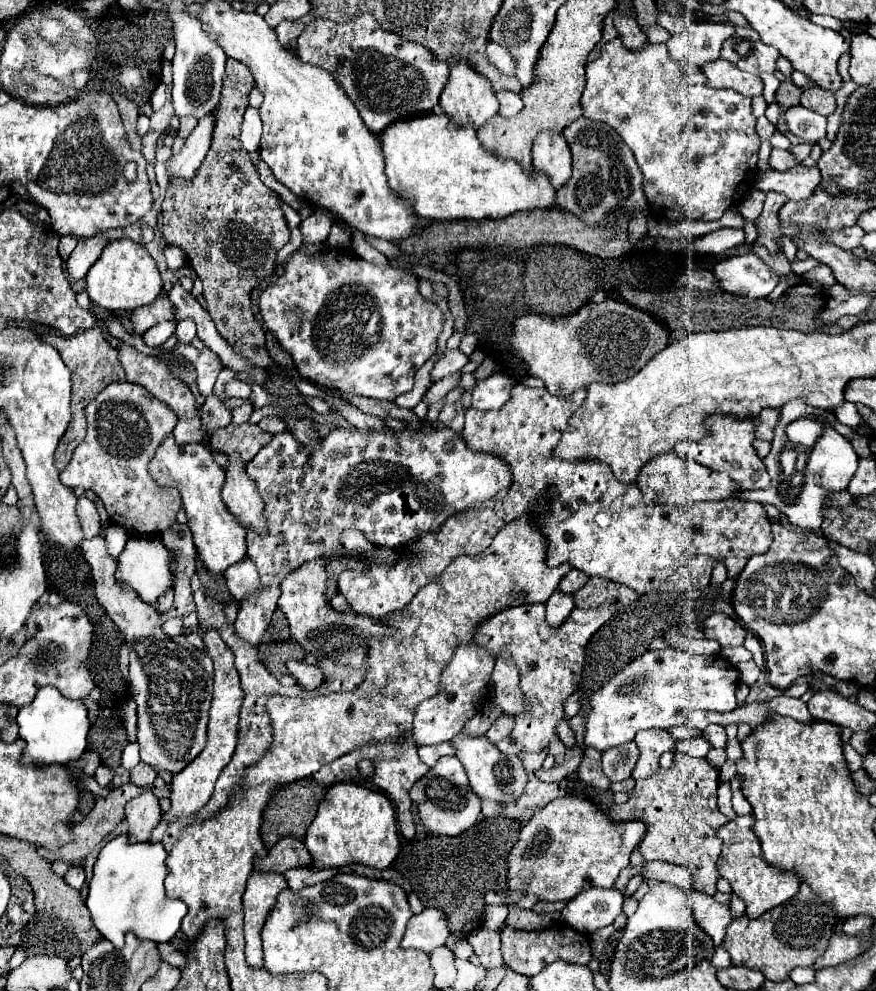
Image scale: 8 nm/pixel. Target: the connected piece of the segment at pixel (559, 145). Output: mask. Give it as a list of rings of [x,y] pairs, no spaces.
[[[544,130],[532,144],[532,166],[546,172],[556,190],[568,182],[572,166],[572,154],[564,140],[562,134]]]

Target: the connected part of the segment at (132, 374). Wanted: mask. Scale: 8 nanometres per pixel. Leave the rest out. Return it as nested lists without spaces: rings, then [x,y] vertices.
[[[120,342],[118,346],[119,360],[126,372],[126,380],[132,384],[140,384],[144,386],[152,396],[156,396],[160,402],[164,402],[166,406],[170,406],[174,410],[174,414],[178,416],[178,424],[174,428],[174,440],[178,444],[190,444],[190,442],[202,442],[206,438],[206,428],[200,422],[200,410],[196,404],[194,394],[190,392],[190,388],[176,376],[172,376],[170,368],[166,366],[164,360],[160,358],[152,358],[152,356],[144,356],[140,354],[134,346],[130,346],[128,342]]]

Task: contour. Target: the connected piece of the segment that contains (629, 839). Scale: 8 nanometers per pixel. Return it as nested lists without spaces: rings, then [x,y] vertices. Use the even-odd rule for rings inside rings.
[[[564,796],[544,806],[520,830],[520,838],[508,858],[508,888],[514,892],[534,894],[540,902],[568,902],[588,888],[612,888],[620,870],[630,864],[630,854],[644,838],[644,822],[612,822],[590,800],[580,796]]]

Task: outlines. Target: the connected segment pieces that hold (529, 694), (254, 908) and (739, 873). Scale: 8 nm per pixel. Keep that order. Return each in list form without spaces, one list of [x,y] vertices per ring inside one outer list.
[[[524,604],[524,606],[508,608],[502,614],[492,616],[478,626],[478,632],[474,634],[474,642],[480,642],[480,646],[488,648],[490,654],[494,654],[494,656],[502,648],[508,648],[508,652],[514,658],[514,664],[520,670],[520,688],[526,696],[526,712],[516,716],[516,726],[512,730],[512,734],[496,744],[500,752],[510,754],[510,756],[520,754],[520,752],[540,752],[542,748],[546,748],[550,744],[550,740],[556,736],[556,730],[554,730],[556,724],[564,718],[564,702],[576,690],[576,684],[580,680],[580,672],[582,672],[582,664],[584,664],[584,646],[592,638],[592,634],[606,620],[610,620],[610,616],[616,610],[618,610],[616,606],[600,606],[600,608],[588,608],[588,610],[574,608],[572,614],[566,618],[566,622],[560,628],[550,630],[546,624],[546,618],[544,618],[544,604]]]
[[[252,872],[244,892],[244,936],[246,936],[246,964],[250,968],[262,968],[262,928],[272,912],[278,894],[287,888],[282,874]]]
[[[736,816],[734,820],[726,822],[716,830],[718,838],[722,840],[722,852],[718,858],[718,874],[726,878],[732,886],[732,892],[744,900],[746,904],[746,916],[748,918],[758,918],[760,914],[768,912],[770,908],[790,900],[798,888],[800,880],[794,874],[788,872],[778,872],[776,868],[768,866],[762,856],[760,856],[760,840],[752,832],[754,818],[752,816]]]

